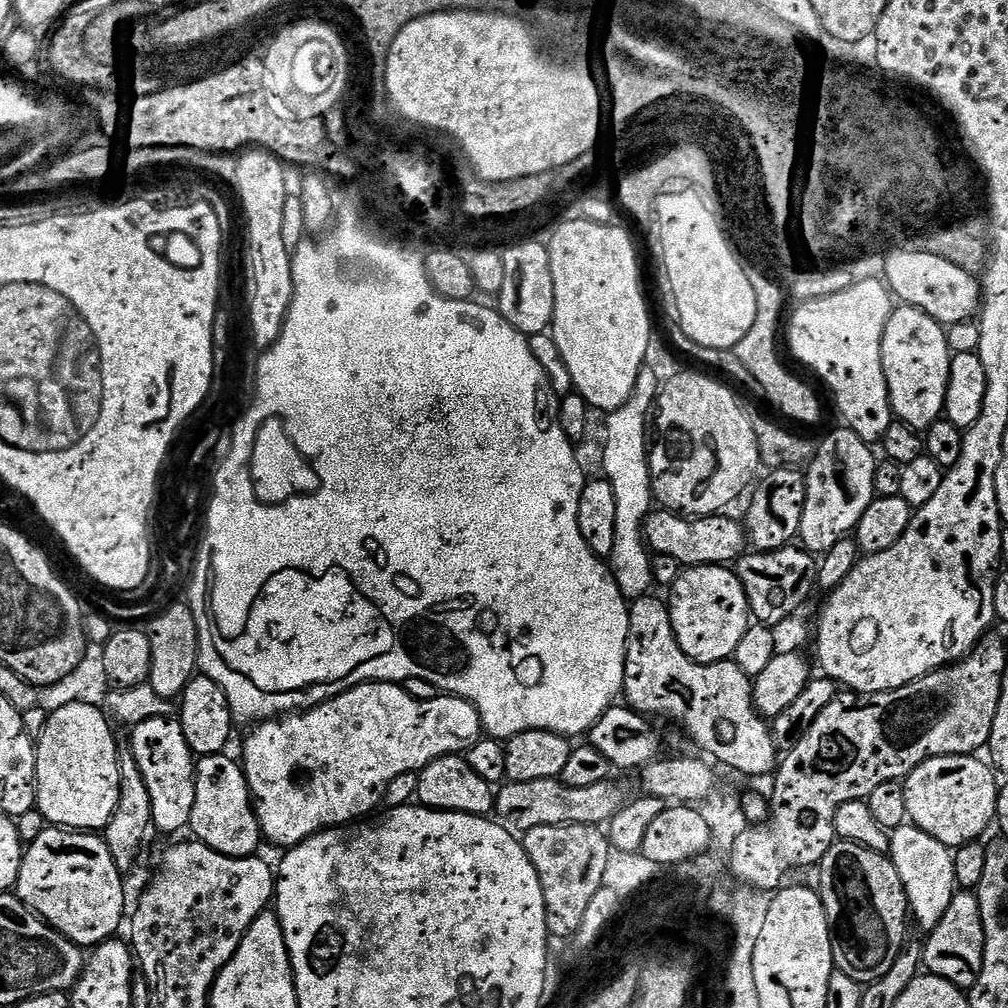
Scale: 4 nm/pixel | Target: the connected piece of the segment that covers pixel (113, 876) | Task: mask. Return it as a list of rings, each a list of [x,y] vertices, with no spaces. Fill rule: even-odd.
[[[59,826],[45,827],[45,832],[40,832],[36,836],[36,841],[32,845],[27,845],[26,851],[23,853],[20,862],[20,873],[16,879],[16,887],[14,889],[15,895],[20,897],[20,901],[23,902],[27,908],[32,909],[37,916],[40,917],[44,923],[48,924],[56,931],[61,932],[64,937],[71,940],[73,944],[79,946],[81,949],[88,950],[93,946],[97,946],[103,943],[105,940],[111,940],[117,935],[116,932],[120,928],[120,923],[125,923],[126,920],[126,908],[124,912],[124,880],[125,877],[118,870],[118,866],[114,866],[114,858],[110,858],[110,850],[106,846],[106,842],[99,835],[93,834],[88,830],[69,830]]]

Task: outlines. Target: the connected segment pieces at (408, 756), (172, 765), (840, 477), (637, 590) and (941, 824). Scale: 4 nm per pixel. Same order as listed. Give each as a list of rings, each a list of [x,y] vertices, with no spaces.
[[[379,682],[375,684],[359,684],[358,686],[354,686],[350,690],[346,690],[342,693],[341,696],[335,696],[332,700],[327,700],[326,702],[322,702],[318,706],[314,706],[313,708],[307,709],[307,711],[303,712],[293,712],[287,716],[282,716],[279,718],[273,718],[271,720],[265,720],[253,727],[251,729],[252,732],[248,737],[244,740],[244,760],[242,759],[242,767],[244,769],[244,773],[246,774],[246,778],[248,779],[248,788],[252,792],[252,807],[256,809],[256,817],[258,818],[258,822],[260,823],[260,830],[265,841],[268,840],[272,844],[277,844],[280,847],[280,850],[287,850],[295,846],[295,844],[301,844],[306,838],[310,838],[311,836],[315,836],[318,832],[323,832],[329,828],[338,828],[341,826],[351,825],[353,822],[359,821],[361,818],[359,816],[364,816],[367,812],[372,812],[376,807],[381,807],[384,804],[384,795],[386,794],[386,790],[390,786],[390,782],[394,782],[394,778],[398,778],[398,774],[406,774],[407,772],[419,773],[420,769],[424,768],[430,762],[434,762],[438,758],[442,758],[443,756],[455,756],[457,754],[467,753],[470,748],[475,746],[482,739],[482,729],[480,727],[480,715],[478,714],[478,710],[474,705],[470,703],[469,700],[464,700],[461,696],[449,696],[447,694],[437,694],[433,700],[419,700],[418,698],[414,698],[411,696],[408,691],[404,689],[399,683],[393,682],[390,684],[381,684]]]
[[[159,716],[135,725],[131,729],[130,747],[138,770],[142,770],[142,778],[146,782],[146,790],[150,790],[150,806],[152,807],[152,827],[160,832],[180,832],[190,825],[190,814],[194,814],[194,790],[196,789],[196,760],[190,746],[186,742],[186,734],[182,734],[179,719]]]
[[[839,427],[824,441],[819,441],[816,456],[806,469],[806,494],[798,540],[813,554],[825,554],[838,541],[855,533],[856,524],[877,495],[875,472],[878,460],[872,457],[873,449],[851,428]]]
[[[649,366],[640,370],[640,376],[632,391],[632,396],[617,408],[615,412],[607,417],[608,437],[604,440],[604,472],[603,479],[610,482],[614,490],[614,502],[618,502],[618,522],[614,522],[614,550],[610,557],[610,571],[618,582],[622,594],[629,601],[638,600],[641,596],[649,595],[653,587],[652,578],[652,556],[650,549],[644,539],[644,519],[654,508],[654,497],[652,495],[652,475],[648,469],[648,453],[650,451],[650,417],[654,412],[654,405],[658,400],[658,379]]]
[[[975,755],[935,756],[922,762],[909,776],[904,777],[902,783],[898,780],[882,782],[882,786],[878,786],[878,790],[874,790],[874,794],[868,796],[870,814],[874,814],[878,826],[882,826],[885,830],[902,826],[909,820],[916,827],[926,830],[926,834],[938,838],[938,842],[953,850],[961,848],[964,844],[977,843],[981,839],[980,835],[988,827],[990,829],[993,827],[1000,790],[998,779],[996,780],[997,773],[987,763],[984,765],[982,761],[976,759],[980,758]]]

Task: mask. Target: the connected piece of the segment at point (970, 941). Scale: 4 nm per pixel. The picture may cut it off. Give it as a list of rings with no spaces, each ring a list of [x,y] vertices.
[[[960,890],[950,902],[942,922],[932,932],[927,933],[922,944],[922,964],[933,976],[949,980],[955,988],[971,990],[978,982],[984,965],[984,923],[980,898],[975,891]]]

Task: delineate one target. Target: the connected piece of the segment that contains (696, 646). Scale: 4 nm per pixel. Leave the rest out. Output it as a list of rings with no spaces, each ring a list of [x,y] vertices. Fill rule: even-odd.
[[[703,564],[697,568],[688,566],[670,586],[670,592],[672,600],[667,601],[670,622],[674,626],[678,646],[682,646],[687,656],[700,664],[713,664],[719,660],[735,657],[738,642],[742,642],[742,634],[746,634],[746,630],[750,627],[746,590],[736,577],[735,571],[731,567],[718,564]]]

